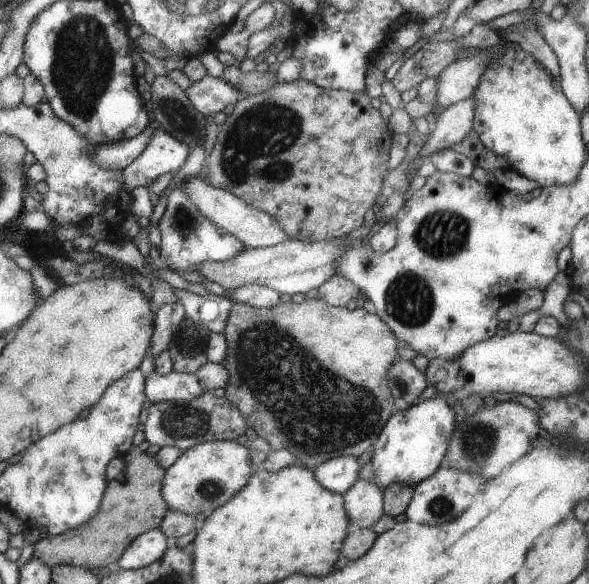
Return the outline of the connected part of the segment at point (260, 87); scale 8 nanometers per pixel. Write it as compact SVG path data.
M232 65L225 67L221 79L232 83L240 93L246 95L264 93L268 89L274 89L274 85L280 84L277 75L277 72L259 73L256 70L251 73L242 73L239 67Z

